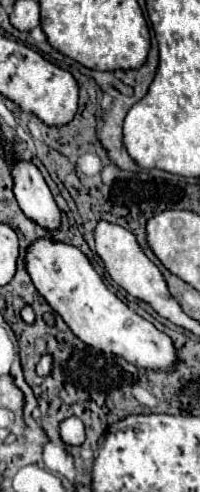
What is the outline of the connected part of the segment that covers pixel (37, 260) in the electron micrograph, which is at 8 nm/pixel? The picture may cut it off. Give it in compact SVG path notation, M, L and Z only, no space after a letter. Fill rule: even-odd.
M51 237L35 239L25 249L23 263L35 289L47 299L53 311L61 315L61 319L83 343L99 351L115 353L137 367L159 371L173 369L177 357L171 339L165 333L161 333L153 323L139 317L123 301L119 301L105 287L91 261L75 245L61 243Z

